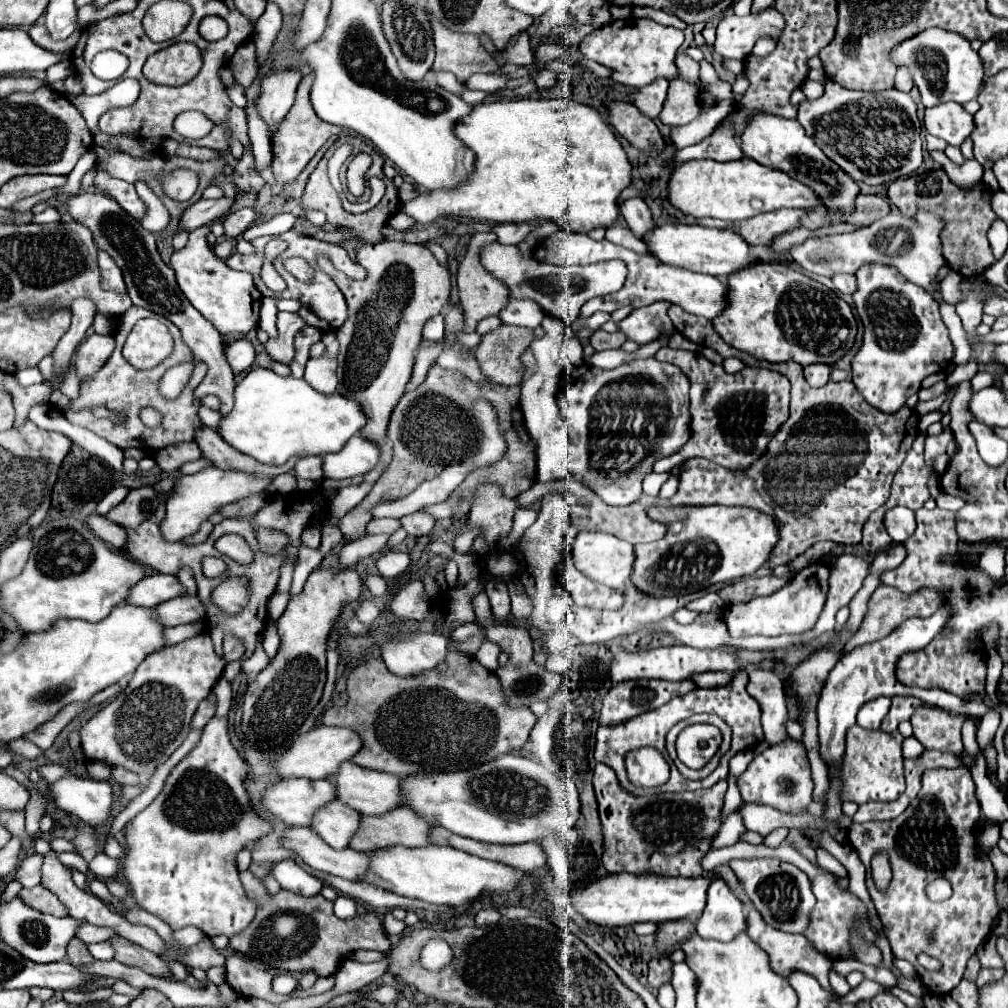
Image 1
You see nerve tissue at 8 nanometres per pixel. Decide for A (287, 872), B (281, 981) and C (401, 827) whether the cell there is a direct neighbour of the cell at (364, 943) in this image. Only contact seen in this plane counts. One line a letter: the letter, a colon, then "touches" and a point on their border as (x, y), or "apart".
A: touches (298, 893)
B: touches (284, 971)
C: apart

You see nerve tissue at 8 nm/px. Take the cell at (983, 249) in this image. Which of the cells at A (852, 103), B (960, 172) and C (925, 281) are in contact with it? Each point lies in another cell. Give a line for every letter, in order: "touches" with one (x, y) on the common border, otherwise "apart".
A: touches (902, 176)
B: touches (954, 183)
C: touches (941, 230)

